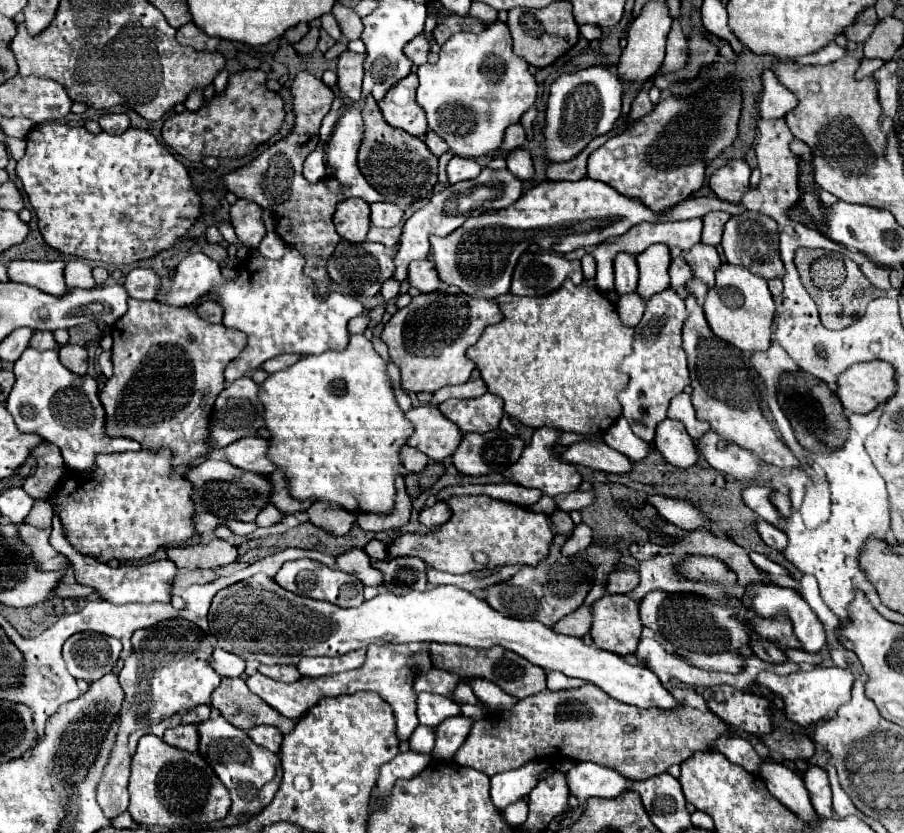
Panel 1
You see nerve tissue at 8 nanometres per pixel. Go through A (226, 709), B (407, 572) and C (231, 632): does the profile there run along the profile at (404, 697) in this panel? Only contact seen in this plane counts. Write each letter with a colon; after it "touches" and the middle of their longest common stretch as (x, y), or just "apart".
A: touches (265, 701)
B: apart
C: touches (388, 643)

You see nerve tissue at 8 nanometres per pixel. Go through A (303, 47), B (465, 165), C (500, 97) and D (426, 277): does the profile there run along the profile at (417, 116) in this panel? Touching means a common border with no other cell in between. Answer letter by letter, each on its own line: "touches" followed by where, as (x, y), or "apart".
A: apart
B: apart
C: touches (418, 103)
D: apart

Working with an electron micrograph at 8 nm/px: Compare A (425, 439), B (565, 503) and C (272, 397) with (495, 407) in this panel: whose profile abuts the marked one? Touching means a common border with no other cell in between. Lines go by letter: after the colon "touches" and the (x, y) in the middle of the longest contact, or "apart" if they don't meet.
A: touches (449, 419)
B: apart
C: apart

